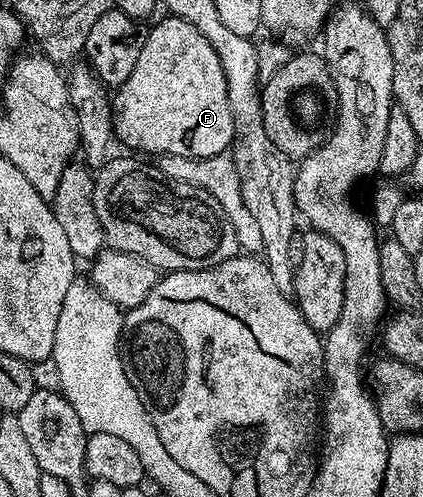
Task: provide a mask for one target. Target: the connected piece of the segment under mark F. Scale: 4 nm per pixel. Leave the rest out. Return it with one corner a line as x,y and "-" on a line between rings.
164,17
161,23
153,22
151,24
152,32
144,35
144,44
142,45
142,53
138,53
138,62
134,64
134,73
130,73
130,77
126,77
126,81
115,92
114,110
112,112
112,129
117,140
120,139
129,147
129,152
144,153
140,151
149,151
153,157
161,155
177,155
178,157
214,157
215,155
223,155
231,148
234,139
234,117
230,113
230,97
226,93
226,75
222,73
222,65
218,61
218,53
214,53
214,45
210,45
210,41
206,41
206,37
202,37
202,33
198,33
198,29
194,29
194,25
190,25
186,21
175,17

